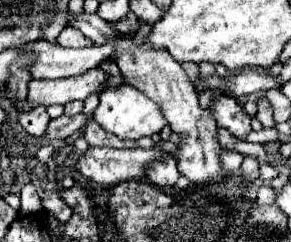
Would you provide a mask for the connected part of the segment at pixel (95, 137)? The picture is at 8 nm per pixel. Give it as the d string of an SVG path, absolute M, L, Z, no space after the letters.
M90 120L84 126L82 136L86 138L86 142L90 146L110 146L110 148L154 148L154 140L152 138L140 138L140 140L122 140L106 130L102 130L94 120Z

